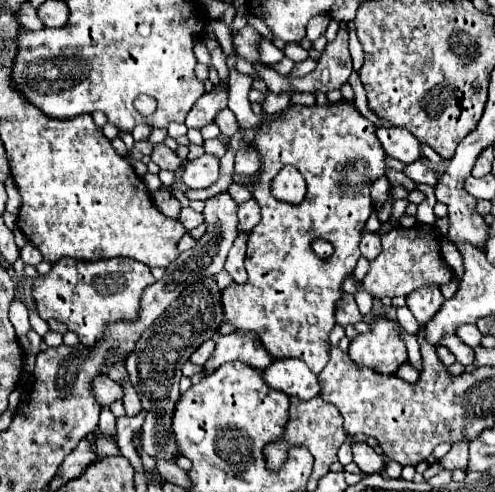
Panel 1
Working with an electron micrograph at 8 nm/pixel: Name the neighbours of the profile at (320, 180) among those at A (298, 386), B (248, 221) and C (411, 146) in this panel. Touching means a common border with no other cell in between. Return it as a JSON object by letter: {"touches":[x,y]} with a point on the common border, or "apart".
{"A":{"touches":[300,360]},"B":{"touches":[259,213]},"C":{"touches":[380,140]}}

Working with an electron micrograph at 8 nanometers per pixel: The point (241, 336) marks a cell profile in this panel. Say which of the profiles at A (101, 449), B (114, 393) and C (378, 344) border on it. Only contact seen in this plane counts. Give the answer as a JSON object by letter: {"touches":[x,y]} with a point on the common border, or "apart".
{"A":"apart","B":"apart","C":"apart"}

